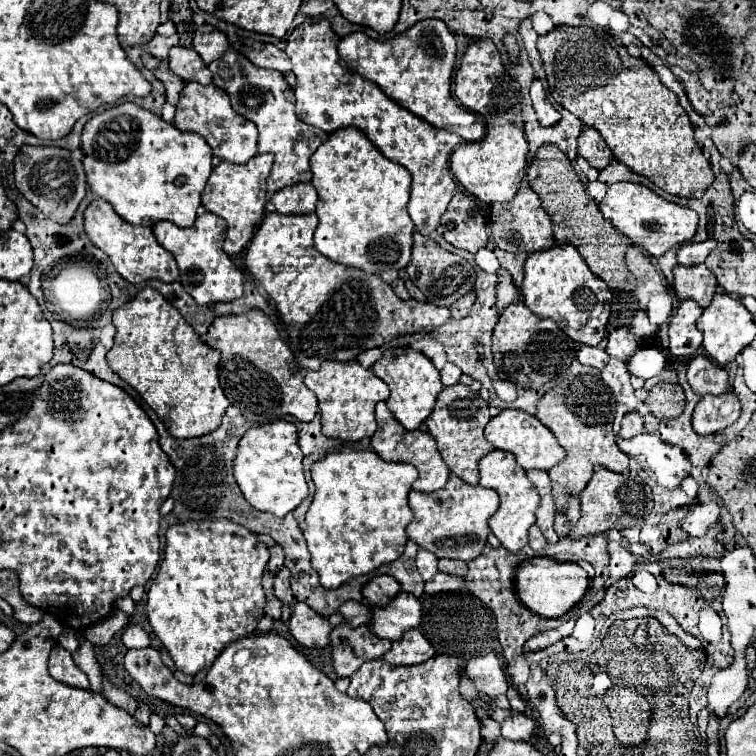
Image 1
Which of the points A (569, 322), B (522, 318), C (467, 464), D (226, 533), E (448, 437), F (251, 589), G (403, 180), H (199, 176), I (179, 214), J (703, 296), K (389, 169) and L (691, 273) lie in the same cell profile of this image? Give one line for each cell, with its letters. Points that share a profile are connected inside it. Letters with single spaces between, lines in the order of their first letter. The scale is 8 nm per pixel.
A
B
C E
D F
G K
H I
J L

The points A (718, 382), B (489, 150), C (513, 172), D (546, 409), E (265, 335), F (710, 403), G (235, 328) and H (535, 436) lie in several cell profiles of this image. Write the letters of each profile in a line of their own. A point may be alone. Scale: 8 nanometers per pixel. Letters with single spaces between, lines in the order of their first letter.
A
B C
D
E G
F
H

